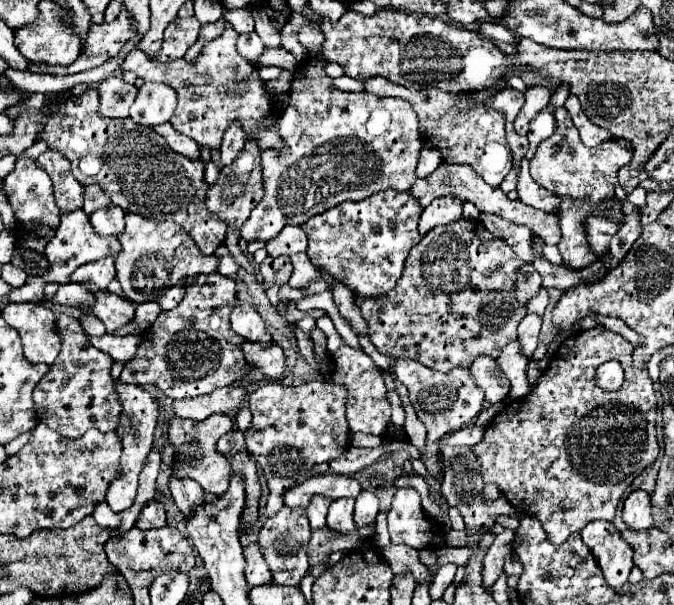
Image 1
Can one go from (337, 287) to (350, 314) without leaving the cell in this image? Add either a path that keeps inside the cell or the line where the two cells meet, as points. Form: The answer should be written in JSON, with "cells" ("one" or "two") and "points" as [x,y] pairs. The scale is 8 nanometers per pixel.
{"cells":"one","points":[[346,301]]}

